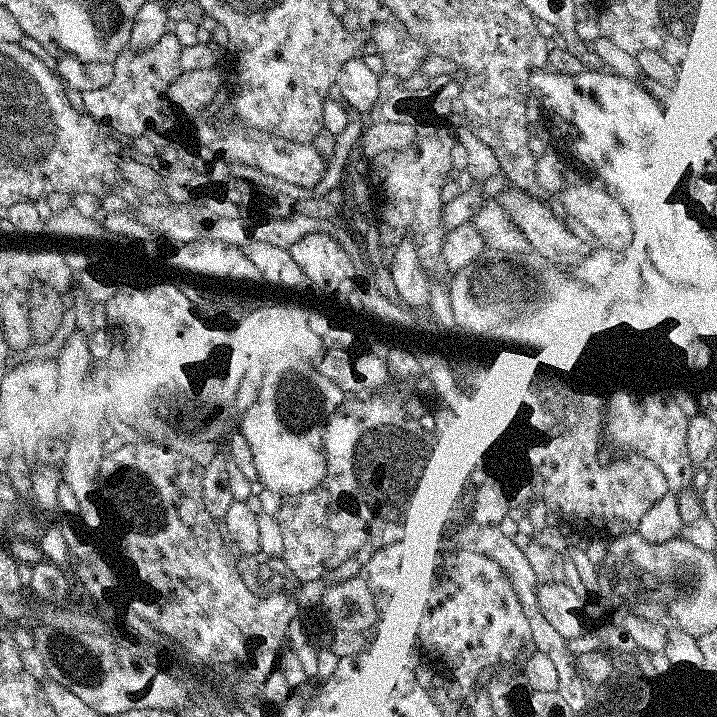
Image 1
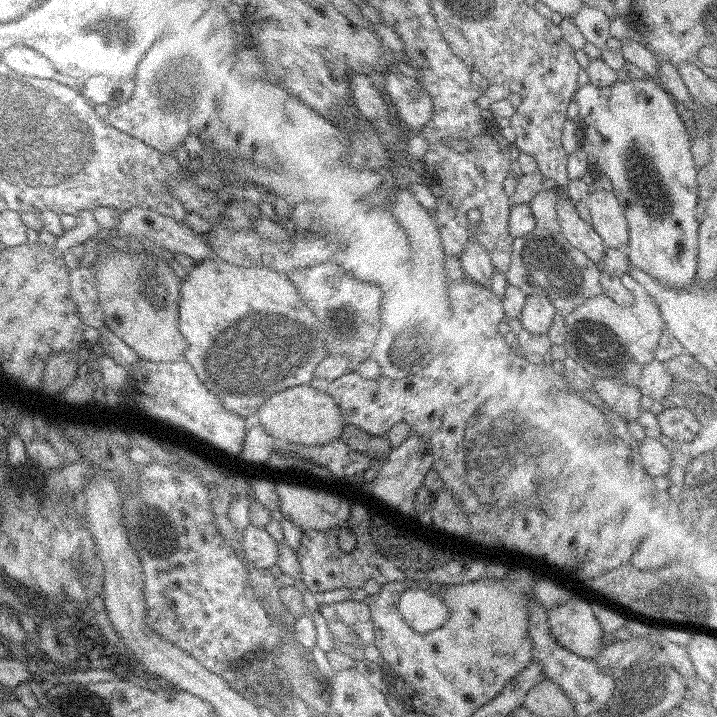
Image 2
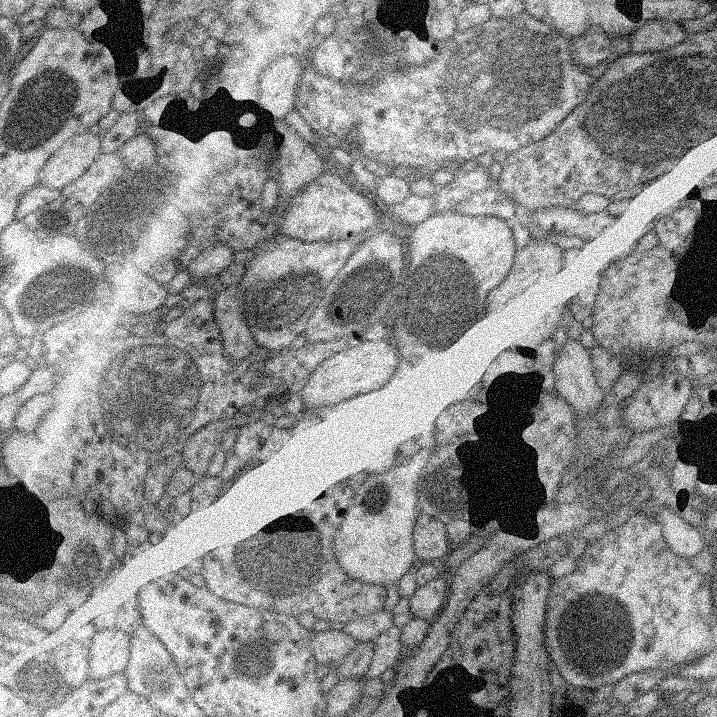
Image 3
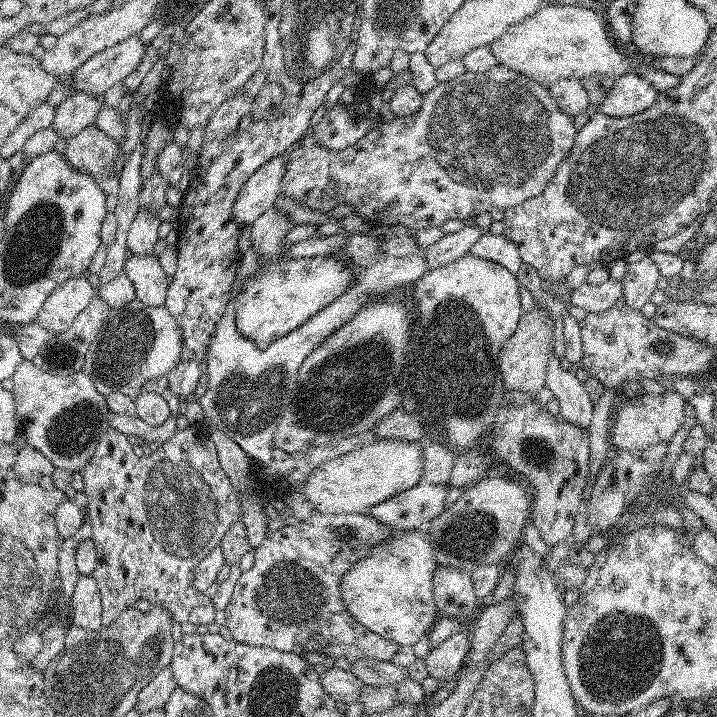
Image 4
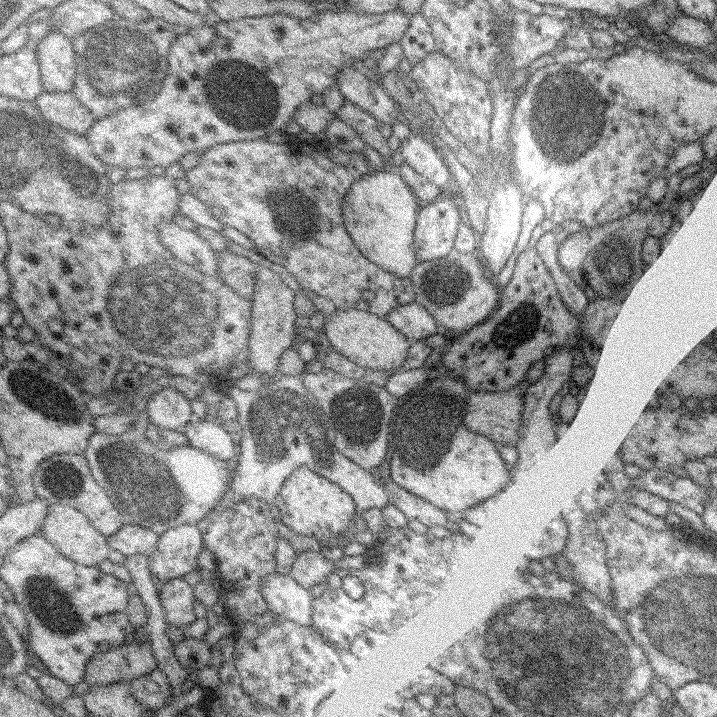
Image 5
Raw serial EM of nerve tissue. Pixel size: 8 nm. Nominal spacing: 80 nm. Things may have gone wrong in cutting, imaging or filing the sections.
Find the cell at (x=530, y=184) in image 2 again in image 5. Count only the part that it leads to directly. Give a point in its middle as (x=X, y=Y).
(x=177, y=598)

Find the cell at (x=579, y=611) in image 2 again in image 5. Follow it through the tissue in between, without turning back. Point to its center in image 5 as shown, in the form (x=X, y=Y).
(x=56, y=57)

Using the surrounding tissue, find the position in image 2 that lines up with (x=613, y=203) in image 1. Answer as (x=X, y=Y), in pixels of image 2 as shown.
(x=611, y=199)

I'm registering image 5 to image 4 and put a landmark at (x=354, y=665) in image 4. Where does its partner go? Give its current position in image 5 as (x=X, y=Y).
(x=337, y=139)

